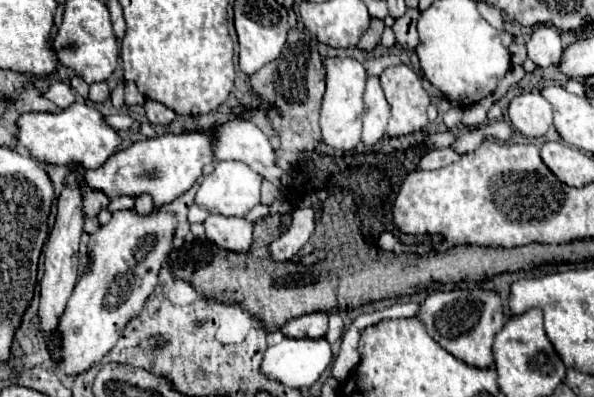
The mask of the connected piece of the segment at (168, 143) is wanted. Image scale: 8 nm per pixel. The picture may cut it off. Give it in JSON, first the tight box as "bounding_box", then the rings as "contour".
{"bounding_box":[86,130,216,208],"contour":[[[212,130],[204,132],[180,132],[180,134],[164,134],[158,138],[148,138],[142,142],[134,142],[126,150],[112,154],[104,166],[98,170],[86,170],[86,188],[102,190],[110,194],[110,198],[120,194],[138,196],[148,192],[154,198],[154,206],[160,208],[166,202],[172,202],[180,194],[192,188],[192,184],[202,176],[202,168],[214,162],[214,140],[216,134]]]}

